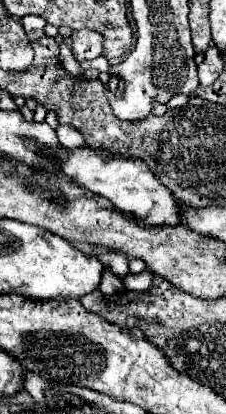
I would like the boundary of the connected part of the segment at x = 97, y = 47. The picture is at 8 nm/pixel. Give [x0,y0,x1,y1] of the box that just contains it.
[70,30,102,60]

